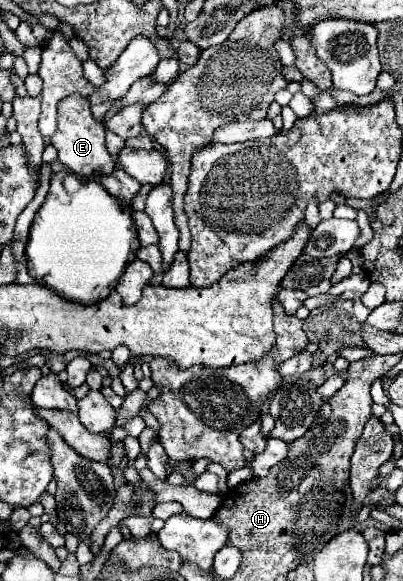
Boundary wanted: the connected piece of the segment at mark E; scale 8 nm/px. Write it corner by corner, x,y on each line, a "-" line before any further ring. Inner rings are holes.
71,94
63,98
57,106
57,130
51,136
51,144
59,152
59,160
65,168
75,172
77,176
93,176
93,174
111,174
115,170
115,162
105,148
105,126
91,116
91,104
81,94

